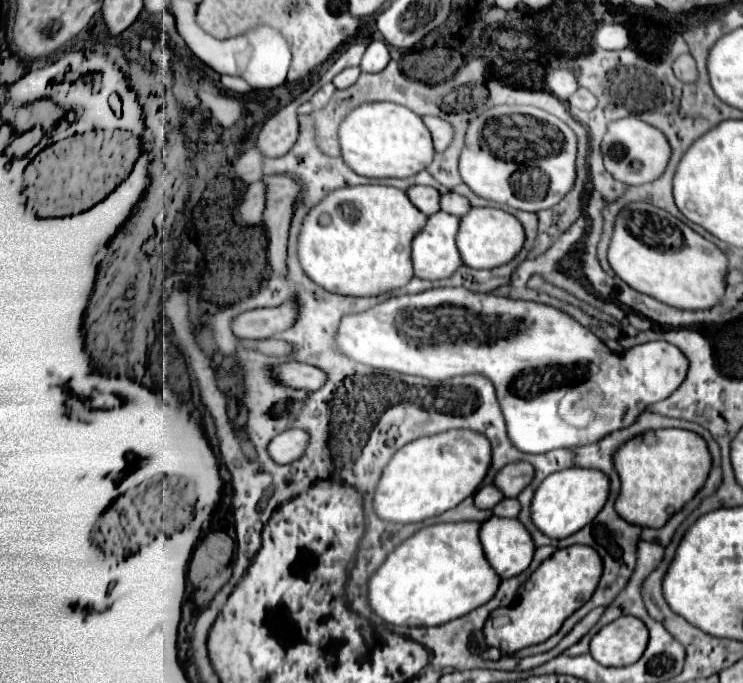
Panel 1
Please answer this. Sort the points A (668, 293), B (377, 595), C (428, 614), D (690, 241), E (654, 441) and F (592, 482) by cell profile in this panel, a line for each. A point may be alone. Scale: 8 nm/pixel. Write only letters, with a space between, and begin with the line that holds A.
A D
B C
E
F

